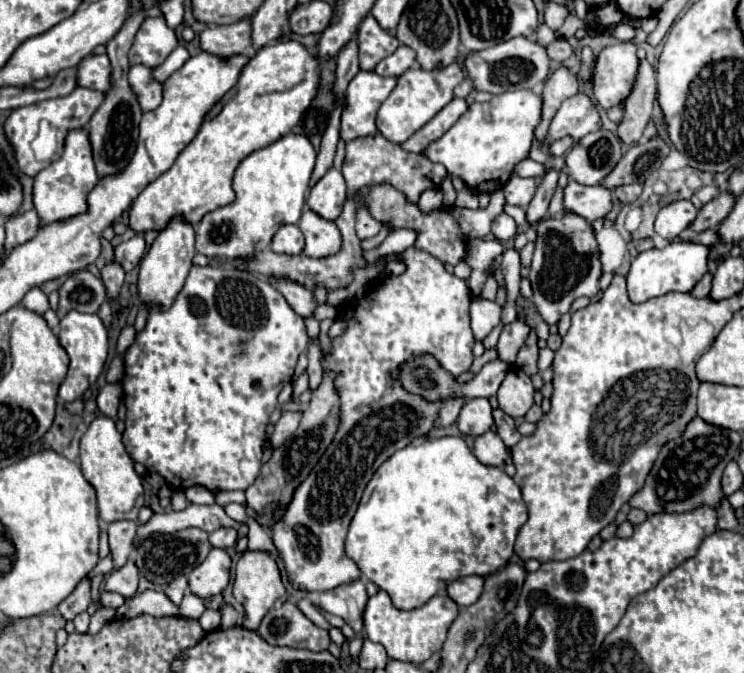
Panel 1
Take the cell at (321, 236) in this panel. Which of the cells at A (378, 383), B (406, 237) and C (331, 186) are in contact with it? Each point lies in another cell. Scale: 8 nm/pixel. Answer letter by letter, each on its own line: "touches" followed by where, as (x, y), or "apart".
A: apart
B: apart
C: touches (321, 215)

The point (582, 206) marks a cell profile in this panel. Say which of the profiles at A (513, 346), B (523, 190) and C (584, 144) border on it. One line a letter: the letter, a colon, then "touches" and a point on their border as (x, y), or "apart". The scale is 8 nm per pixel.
A: apart
B: apart
C: touches (585, 185)

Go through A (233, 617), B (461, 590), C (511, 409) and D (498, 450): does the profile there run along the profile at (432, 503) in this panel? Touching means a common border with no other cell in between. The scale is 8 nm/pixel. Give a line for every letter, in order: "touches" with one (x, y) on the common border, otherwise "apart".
A: apart
B: touches (463, 576)
C: apart
D: touches (481, 461)

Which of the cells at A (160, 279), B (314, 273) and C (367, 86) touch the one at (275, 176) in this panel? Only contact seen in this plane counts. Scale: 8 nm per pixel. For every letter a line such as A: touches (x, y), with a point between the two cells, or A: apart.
A: touches (194, 239)
B: touches (258, 252)
C: apart

